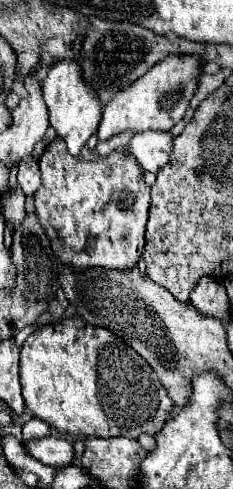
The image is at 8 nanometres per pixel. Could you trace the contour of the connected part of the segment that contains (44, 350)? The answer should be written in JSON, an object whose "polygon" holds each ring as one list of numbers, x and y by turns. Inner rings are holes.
{"polygon":[[65,317,61,321,39,327,29,335,21,347,21,387,27,409,33,417,69,435,87,437,129,437,137,439,141,433,155,435,169,415,173,415,173,401,157,379,149,363,133,351,123,339,109,329,93,327,81,317]]}

